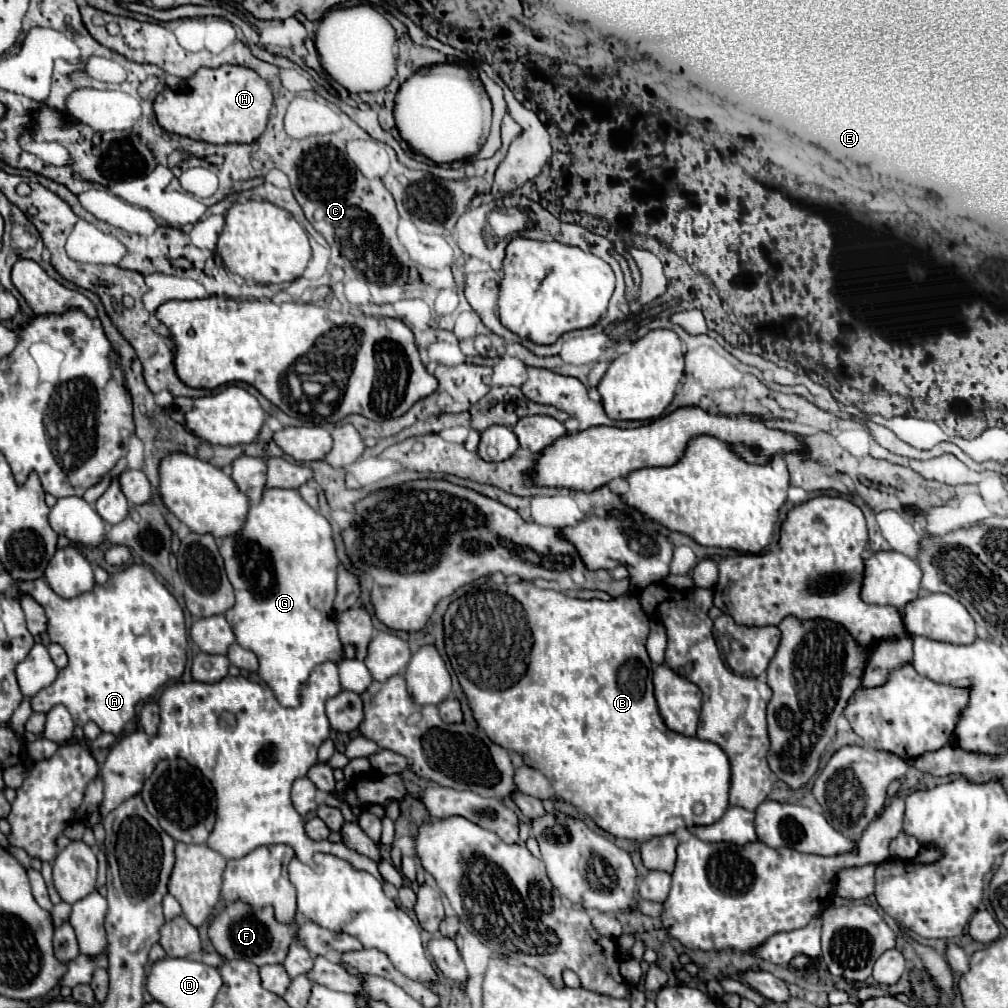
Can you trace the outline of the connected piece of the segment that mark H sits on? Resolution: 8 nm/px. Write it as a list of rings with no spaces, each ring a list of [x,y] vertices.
[[[238,64],[200,68],[194,76],[172,88],[164,88],[154,100],[158,124],[178,136],[210,144],[250,144],[258,140],[268,124],[272,90],[254,70]]]

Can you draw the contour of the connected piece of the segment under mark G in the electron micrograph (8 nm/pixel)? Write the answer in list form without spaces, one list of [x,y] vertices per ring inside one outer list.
[[[266,490],[264,492],[264,498],[260,504],[256,506],[250,506],[250,512],[246,516],[246,524],[244,524],[244,530],[236,536],[230,536],[230,538],[224,538],[222,544],[220,544],[220,554],[224,558],[224,568],[226,568],[226,574],[228,574],[228,580],[232,582],[234,586],[234,594],[236,594],[236,604],[226,612],[226,620],[230,622],[232,630],[234,630],[234,636],[236,636],[236,642],[246,648],[246,650],[252,650],[256,656],[258,656],[258,674],[260,678],[274,690],[278,702],[286,708],[296,708],[298,706],[298,692],[302,688],[302,684],[308,680],[310,672],[314,666],[322,664],[322,662],[336,662],[342,658],[342,644],[338,640],[338,632],[336,628],[330,624],[334,620],[334,612],[332,612],[332,602],[334,602],[334,596],[336,596],[336,566],[338,566],[338,556],[336,556],[336,544],[334,544],[334,538],[332,538],[332,526],[330,522],[320,514],[316,512],[314,508],[310,508],[304,498],[298,494],[298,490]]]

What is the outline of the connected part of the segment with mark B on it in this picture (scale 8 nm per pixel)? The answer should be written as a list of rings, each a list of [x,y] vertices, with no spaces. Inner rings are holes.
[[[486,582],[470,594],[456,598],[444,616],[444,638],[446,638],[446,652],[452,662],[452,668],[460,680],[460,686],[468,698],[468,704],[474,712],[478,726],[486,732],[486,736],[506,748],[520,752],[526,756],[526,764],[540,770],[552,784],[554,792],[572,802],[576,808],[584,810],[602,830],[610,832],[618,838],[628,838],[636,842],[646,842],[654,836],[672,834],[678,828],[692,828],[692,826],[710,826],[722,818],[728,810],[730,802],[730,760],[726,752],[714,744],[700,738],[690,738],[678,732],[668,730],[664,724],[658,704],[654,698],[654,684],[652,684],[652,660],[646,652],[646,640],[650,632],[650,618],[641,610],[634,609],[638,614],[628,614],[626,596],[604,600],[580,600],[580,598],[566,598],[562,592],[556,590],[542,590],[532,584],[494,584]]]

